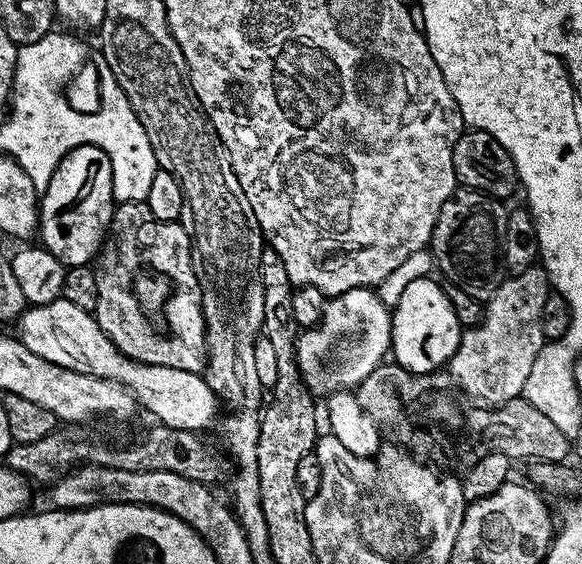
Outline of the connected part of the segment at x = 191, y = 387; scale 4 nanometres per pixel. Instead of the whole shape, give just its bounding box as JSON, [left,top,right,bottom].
[17,299,220,431]

